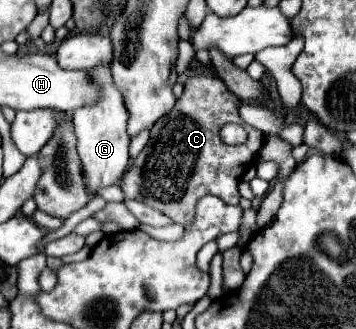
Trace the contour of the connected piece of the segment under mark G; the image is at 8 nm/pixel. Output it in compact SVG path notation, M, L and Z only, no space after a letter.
M100 66L100 70L90 70L90 76L94 78L94 82L100 82L102 102L96 102L96 106L86 106L86 108L76 110L74 128L76 128L76 136L78 136L78 154L80 154L80 160L84 166L86 188L90 194L96 196L100 188L118 184L122 180L124 172L128 170L130 138L126 134L128 112L124 110L124 100L120 98L120 90L116 90L116 86L112 86L110 68Z

